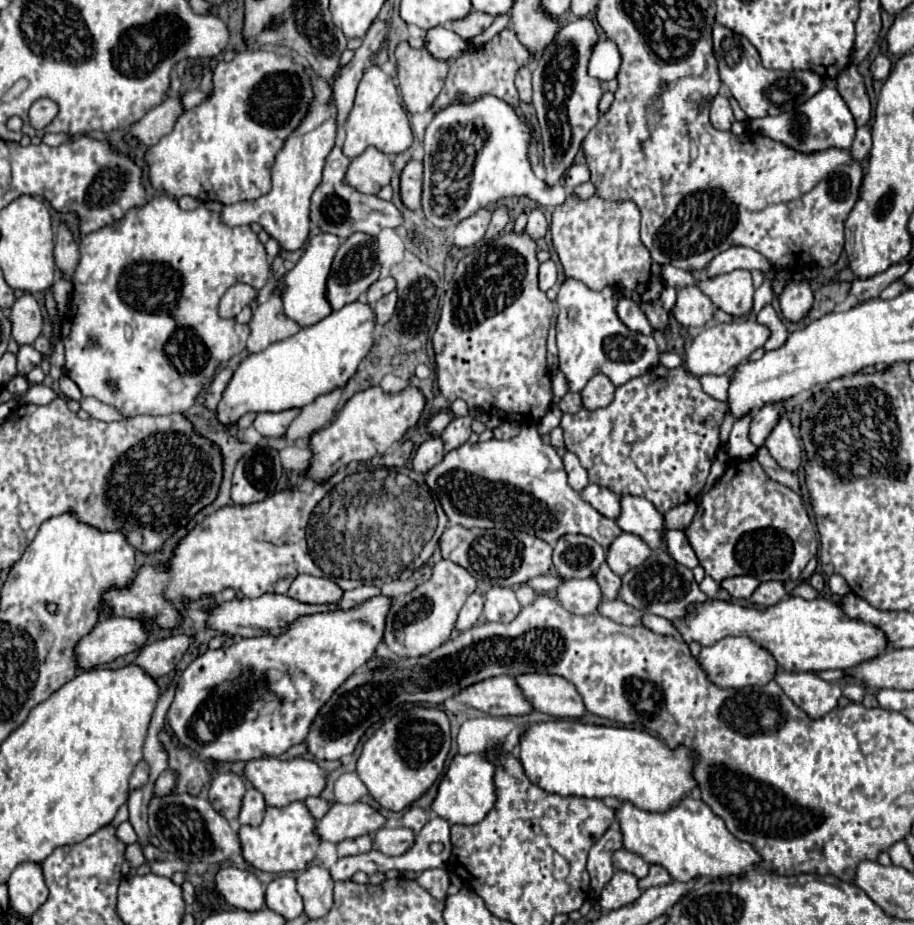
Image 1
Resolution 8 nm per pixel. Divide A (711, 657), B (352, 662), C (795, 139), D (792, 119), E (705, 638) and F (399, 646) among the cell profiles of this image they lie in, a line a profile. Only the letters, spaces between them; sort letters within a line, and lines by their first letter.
A
B
C D
E
F

